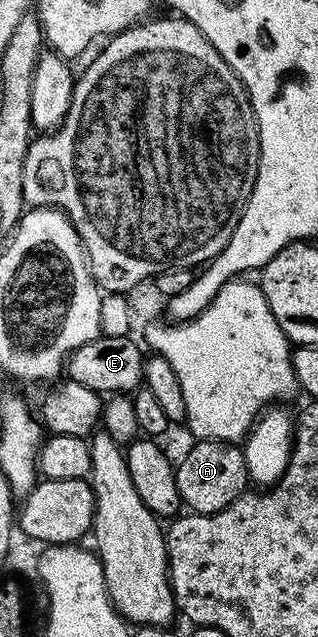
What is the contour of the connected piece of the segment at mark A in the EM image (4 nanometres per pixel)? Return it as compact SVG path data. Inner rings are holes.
M199 440L183 456L183 461L175 464L175 477L177 478L177 490L179 499L184 505L187 504L192 513L200 516L208 516L214 512L225 510L243 492L248 491L249 477L247 463L243 457L242 447L238 443L225 440Z

